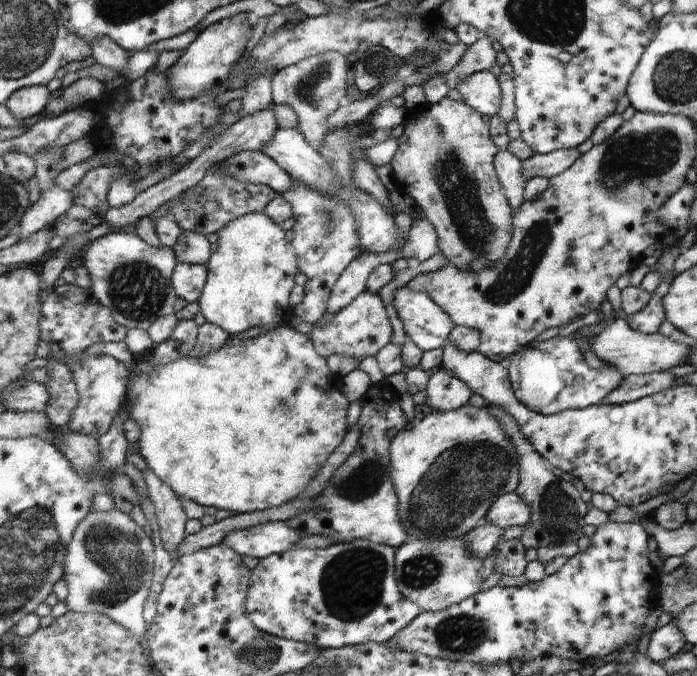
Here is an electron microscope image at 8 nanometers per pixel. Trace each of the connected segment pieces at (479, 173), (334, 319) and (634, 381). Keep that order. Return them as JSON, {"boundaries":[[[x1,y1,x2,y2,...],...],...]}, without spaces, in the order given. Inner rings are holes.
{"boundaries":[[[444,97,439,103,419,108,404,119,404,130,398,139,398,148,389,162,392,176,402,191,414,198,415,203,424,212,425,218,434,226,437,245,448,262,456,265,462,272,480,272,492,268,507,254,511,244,512,219,514,210,510,210,506,196,500,190,498,173,495,171,495,156,498,148,494,146,488,126,479,112,474,112,465,102],[470,248,472,260,464,266,464,249]],[[364,291,354,300,345,303,338,312,324,314,312,326,308,335,312,344,315,344,316,352,325,359,332,354,338,354,362,362,368,356,376,357,378,351,390,342,390,320,378,292]],[[658,371,648,373,646,376,626,375,620,382,620,387,610,392,599,404,626,404,656,392,674,388,676,384,680,382,672,372]]]}

